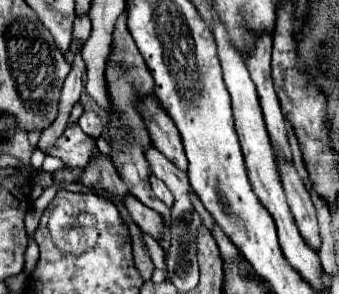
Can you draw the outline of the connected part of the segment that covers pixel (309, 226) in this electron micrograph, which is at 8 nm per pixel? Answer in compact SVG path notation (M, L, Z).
M280 155L280 175L282 175L282 183L284 183L284 191L288 197L288 205L292 207L292 215L296 219L296 225L300 229L300 233L304 235L304 241L312 247L312 249L320 249L320 235L318 235L318 221L316 221L316 207L314 201L302 181L302 177L298 175L294 161L286 159L284 155Z

